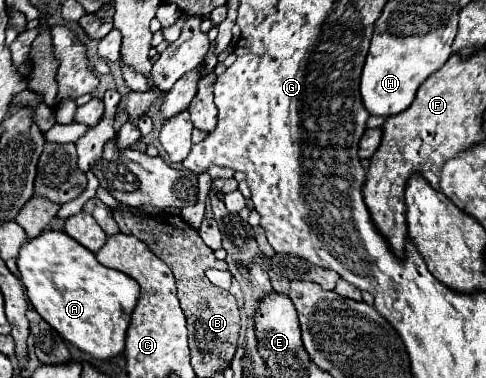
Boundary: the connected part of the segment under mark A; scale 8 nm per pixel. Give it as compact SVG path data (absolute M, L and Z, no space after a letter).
M45 230L37 238L27 240L17 256L17 268L19 280L25 286L25 294L33 308L37 310L37 314L51 328L55 328L67 342L75 344L79 350L99 360L109 360L125 350L125 332L139 300L139 284L133 278L129 278L123 272L105 268L103 264L97 262L93 252L89 252L69 234L57 230Z

